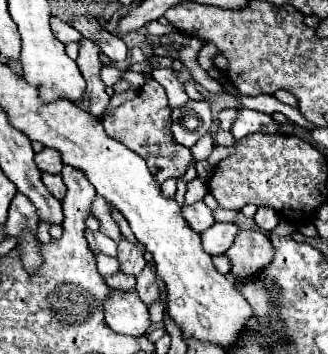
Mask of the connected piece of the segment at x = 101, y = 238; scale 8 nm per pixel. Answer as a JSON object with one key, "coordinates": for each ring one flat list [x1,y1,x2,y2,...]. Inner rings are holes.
{"coordinates":[[97,230,97,232,93,232,93,234,95,234,95,242,97,242,99,252,103,252,103,254,107,254,107,256,117,258,117,242,115,242,115,240,111,240,111,238,107,238,107,236,105,236,105,234,101,234,99,230]]}

